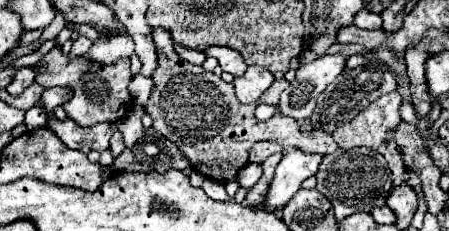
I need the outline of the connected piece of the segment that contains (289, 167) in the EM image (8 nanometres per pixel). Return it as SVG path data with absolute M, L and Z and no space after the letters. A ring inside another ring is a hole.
M289 150L283 154L273 182L267 190L267 202L263 206L257 206L255 210L265 212L277 212L281 210L301 188L301 182L317 172L317 166L321 164L319 154L305 154L301 150Z

